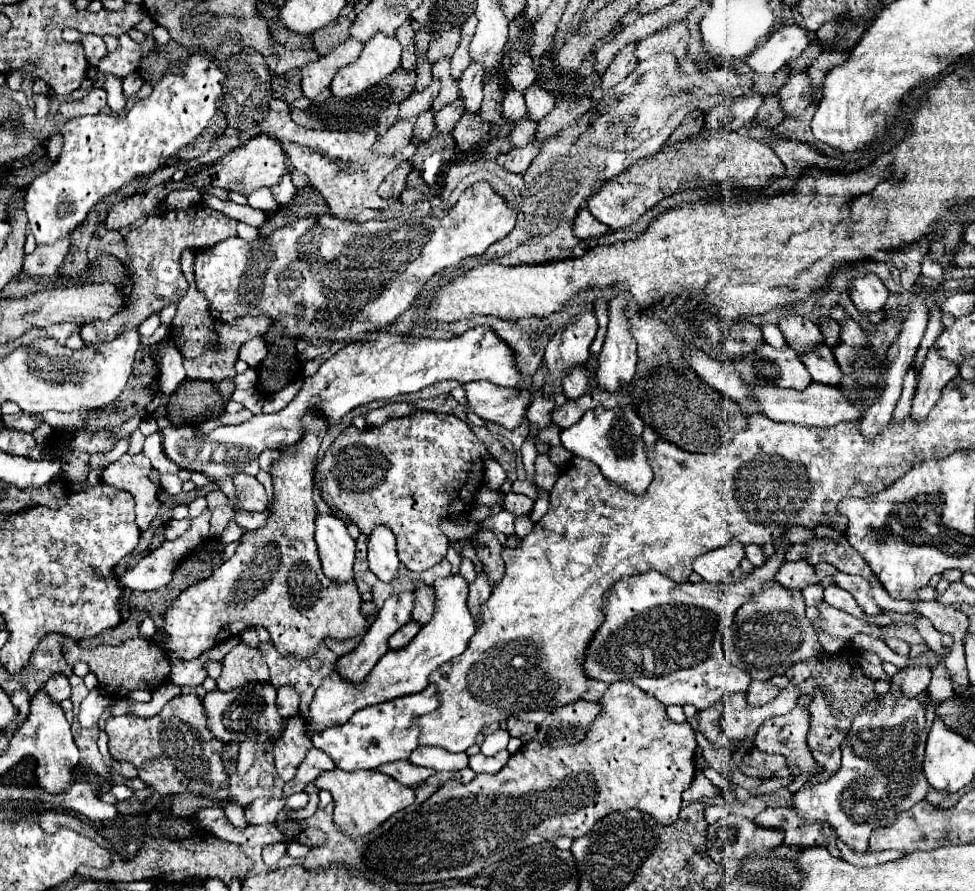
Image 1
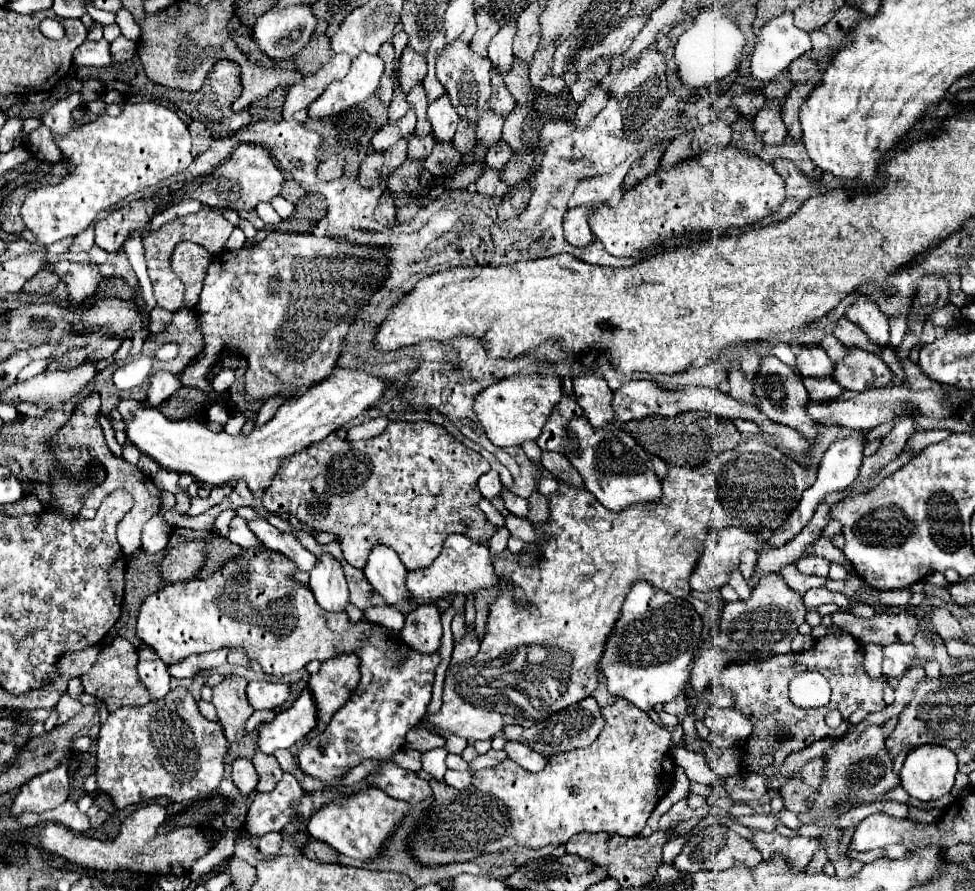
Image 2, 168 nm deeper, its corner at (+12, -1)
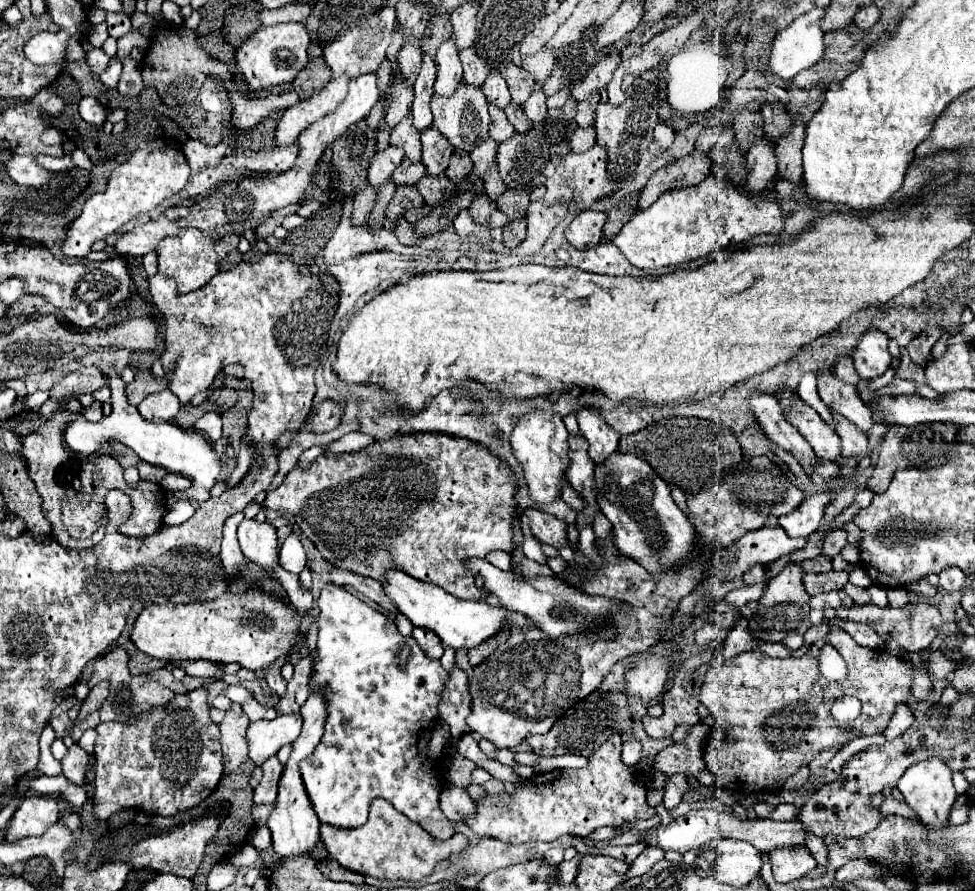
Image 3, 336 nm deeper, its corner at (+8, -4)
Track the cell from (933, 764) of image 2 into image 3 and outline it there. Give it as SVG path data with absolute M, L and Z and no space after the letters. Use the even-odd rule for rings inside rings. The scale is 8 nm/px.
M933 757L931 761L919 761L919 763L911 765L911 769L907 769L905 775L899 779L897 789L903 793L907 805L917 813L917 817L923 825L927 825L929 829L941 829L947 825L949 811L951 811L951 805L955 803L957 793L953 787L951 769L947 767L947 763L943 759Z

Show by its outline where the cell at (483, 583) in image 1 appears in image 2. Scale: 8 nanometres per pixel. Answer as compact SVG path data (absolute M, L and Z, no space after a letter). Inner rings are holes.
M469 630L469 632L465 634L465 638L455 646L453 656L451 656L451 664L449 664L449 666L473 658L477 652L479 652L479 640L477 640L477 634L475 634L475 630Z

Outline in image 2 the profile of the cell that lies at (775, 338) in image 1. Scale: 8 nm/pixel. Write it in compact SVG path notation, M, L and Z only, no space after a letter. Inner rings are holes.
M773 342L773 344L771 344L771 352L773 352L773 356L777 356L779 360L783 360L787 366L791 366L791 370L793 370L793 372L797 372L797 374L799 374L797 366L795 366L795 354L791 352L789 344L783 344L783 342Z

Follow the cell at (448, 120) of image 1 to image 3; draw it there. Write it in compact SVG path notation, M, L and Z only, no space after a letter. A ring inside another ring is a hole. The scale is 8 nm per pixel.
M403 161L397 169L395 169L395 173L393 173L393 181L397 183L397 185L403 185L403 183L417 183L423 175L425 175L427 171L423 169L423 163L421 161Z

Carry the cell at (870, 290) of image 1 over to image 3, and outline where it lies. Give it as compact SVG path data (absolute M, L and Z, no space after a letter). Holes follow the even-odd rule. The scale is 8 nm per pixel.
M869 329L859 337L859 345L855 347L853 361L859 377L875 379L887 371L891 365L891 355L887 351L889 337L883 331Z

